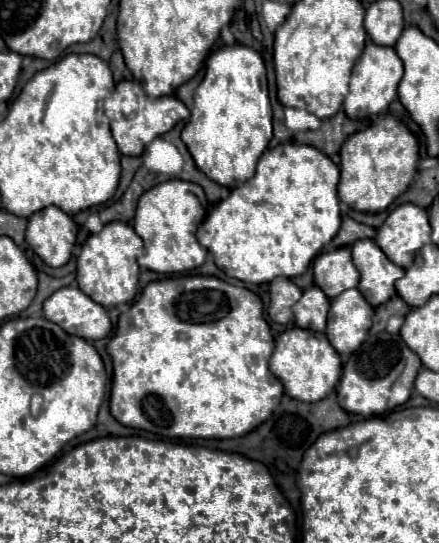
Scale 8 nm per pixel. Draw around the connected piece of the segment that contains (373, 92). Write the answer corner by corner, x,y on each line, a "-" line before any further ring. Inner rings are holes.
368,41
350,77
350,91
344,99
346,117
352,121
364,121
364,119
372,119
388,111
388,105
396,99
396,89
398,89
402,75
404,75
404,67
396,51
392,47
386,49
382,45
374,45
372,41

